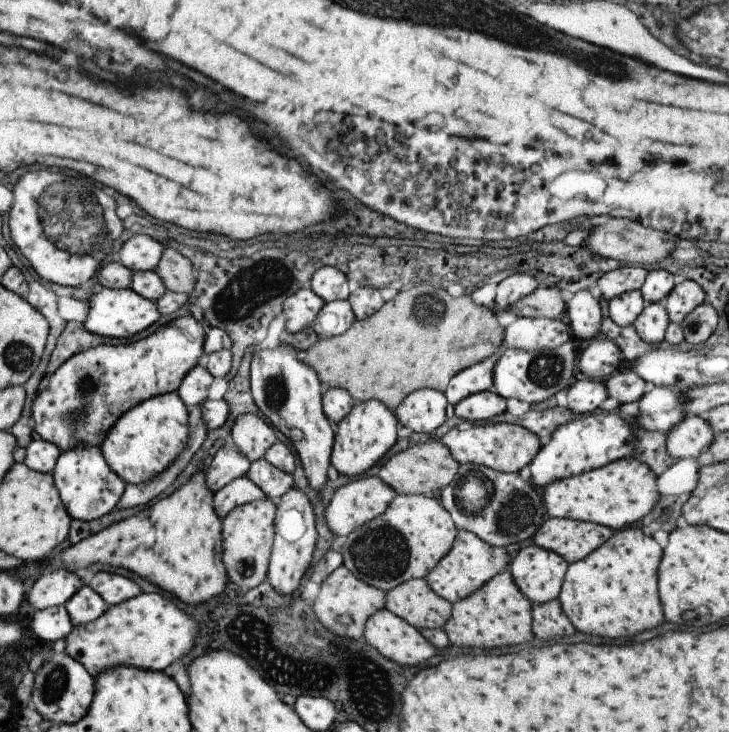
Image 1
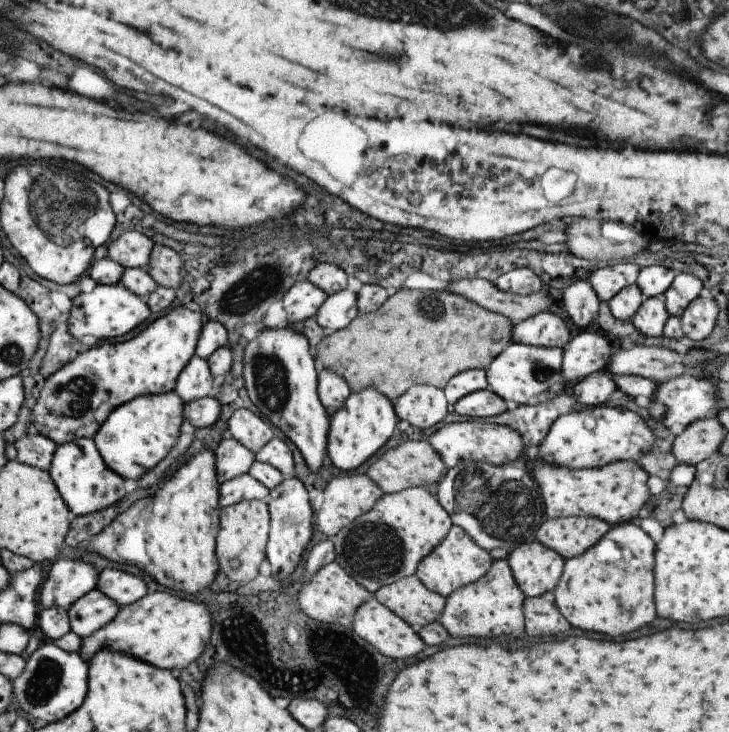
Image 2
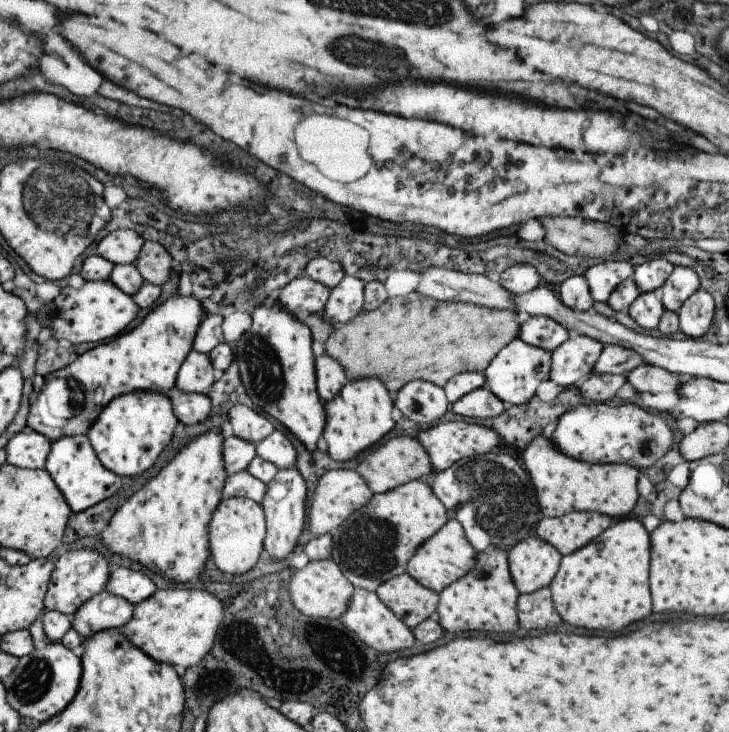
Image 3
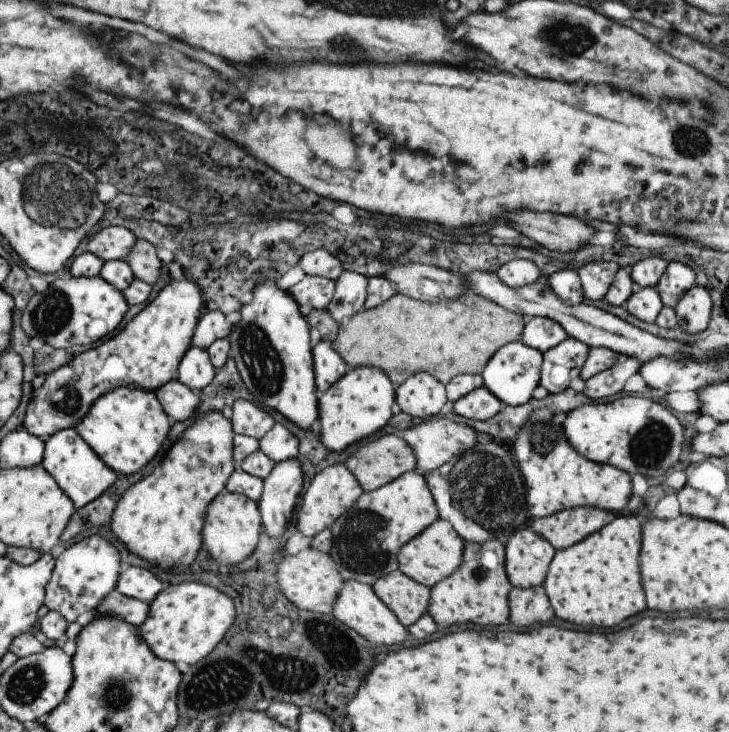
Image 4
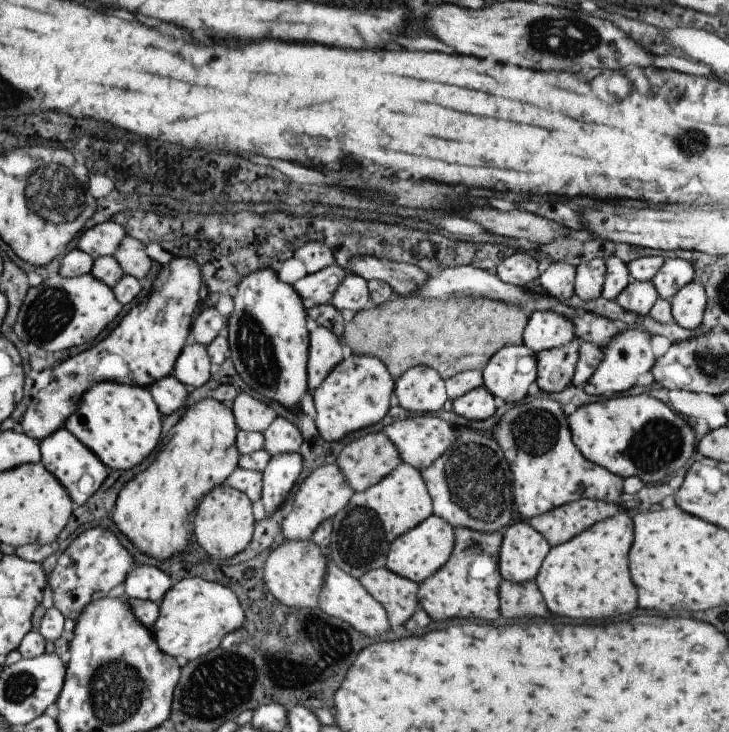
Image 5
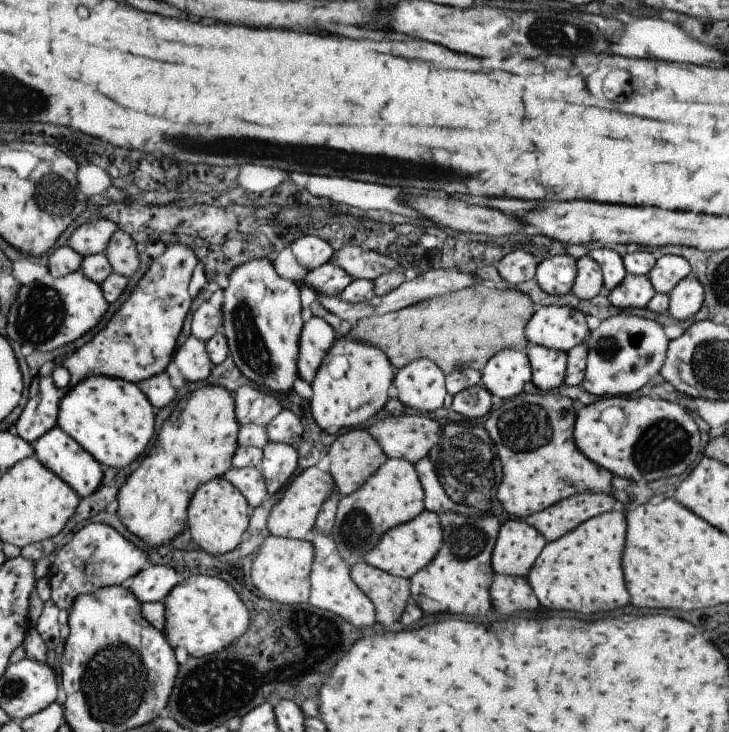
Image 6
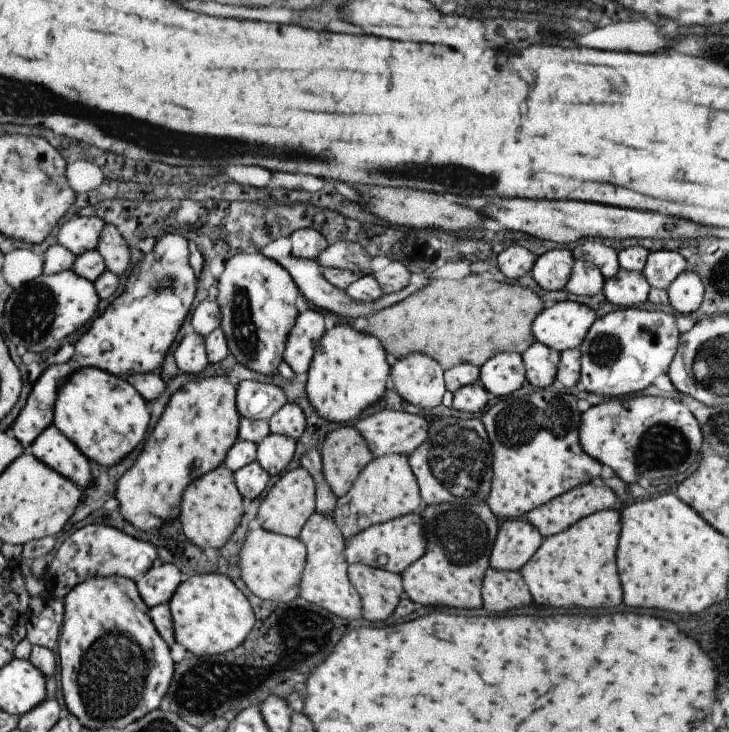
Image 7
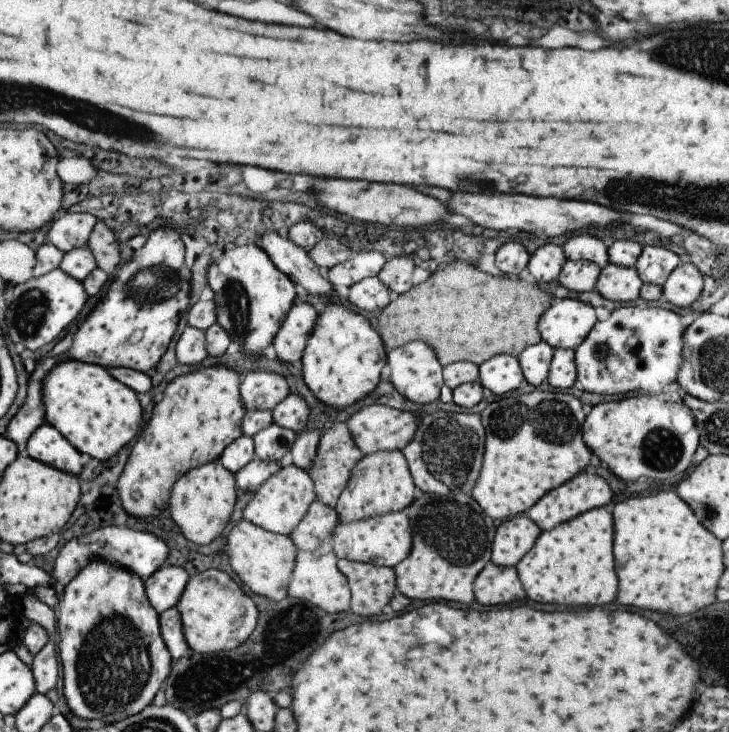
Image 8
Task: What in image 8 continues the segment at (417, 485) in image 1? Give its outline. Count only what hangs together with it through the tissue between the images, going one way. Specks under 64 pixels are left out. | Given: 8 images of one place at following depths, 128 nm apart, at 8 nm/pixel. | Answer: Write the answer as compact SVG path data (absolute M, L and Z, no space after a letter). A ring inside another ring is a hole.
M345 423L333 424L332 427L322 430L318 438L316 457L313 459L312 467L307 471L313 481L315 499L333 508L337 497L347 484L352 468L362 456Z

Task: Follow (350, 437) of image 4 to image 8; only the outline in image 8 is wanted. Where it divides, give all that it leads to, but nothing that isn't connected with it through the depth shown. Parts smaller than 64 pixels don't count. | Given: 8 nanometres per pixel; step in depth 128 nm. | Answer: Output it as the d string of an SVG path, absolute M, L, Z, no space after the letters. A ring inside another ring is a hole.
M332 302L318 314L300 362L302 379L321 404L346 409L364 399L377 386L387 350L371 327L372 323L362 316L347 312Z

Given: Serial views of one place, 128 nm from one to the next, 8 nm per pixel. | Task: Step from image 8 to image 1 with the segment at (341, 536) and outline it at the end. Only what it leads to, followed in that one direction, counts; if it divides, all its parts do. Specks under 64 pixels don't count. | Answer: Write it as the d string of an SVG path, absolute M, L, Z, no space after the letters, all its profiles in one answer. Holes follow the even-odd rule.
M459 529L449 552L446 552L424 579L437 596L453 604L471 595L495 575L507 570L510 560L511 554L505 551L505 547L489 546L472 532Z

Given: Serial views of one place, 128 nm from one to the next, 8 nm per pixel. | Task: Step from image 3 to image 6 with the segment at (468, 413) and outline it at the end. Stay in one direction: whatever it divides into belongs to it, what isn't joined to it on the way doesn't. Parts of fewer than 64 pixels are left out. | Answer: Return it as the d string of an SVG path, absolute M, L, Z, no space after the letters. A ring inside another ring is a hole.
M481 384L470 386L452 396L450 409L467 418L481 418L489 412L491 394Z

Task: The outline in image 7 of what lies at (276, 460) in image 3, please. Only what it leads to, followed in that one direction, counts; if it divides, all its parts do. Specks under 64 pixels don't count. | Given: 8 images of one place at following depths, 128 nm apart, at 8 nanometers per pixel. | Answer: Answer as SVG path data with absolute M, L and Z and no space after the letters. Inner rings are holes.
M285 403L267 420L268 432L296 441L305 430L303 411L293 403Z

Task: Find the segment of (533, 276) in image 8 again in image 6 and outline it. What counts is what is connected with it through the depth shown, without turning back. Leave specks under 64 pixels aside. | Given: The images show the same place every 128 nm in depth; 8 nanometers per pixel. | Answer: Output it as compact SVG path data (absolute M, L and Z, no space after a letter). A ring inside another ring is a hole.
M569 255L548 257L537 265L534 279L548 295L566 295L570 292L576 273L576 260Z

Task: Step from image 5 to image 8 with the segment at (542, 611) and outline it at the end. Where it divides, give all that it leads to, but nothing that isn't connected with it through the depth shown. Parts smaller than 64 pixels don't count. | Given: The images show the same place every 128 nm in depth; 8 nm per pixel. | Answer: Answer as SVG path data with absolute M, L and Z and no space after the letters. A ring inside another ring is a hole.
M487 563L472 584L475 600L483 606L509 604L525 596L514 567L498 567Z

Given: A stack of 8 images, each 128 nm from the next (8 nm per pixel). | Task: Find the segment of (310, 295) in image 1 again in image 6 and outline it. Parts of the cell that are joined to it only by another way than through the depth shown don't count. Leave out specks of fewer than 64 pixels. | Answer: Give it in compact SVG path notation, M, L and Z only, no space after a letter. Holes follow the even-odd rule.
M327 262L313 270L306 271L305 276L297 284L310 287L317 295L337 297L351 279L341 267Z

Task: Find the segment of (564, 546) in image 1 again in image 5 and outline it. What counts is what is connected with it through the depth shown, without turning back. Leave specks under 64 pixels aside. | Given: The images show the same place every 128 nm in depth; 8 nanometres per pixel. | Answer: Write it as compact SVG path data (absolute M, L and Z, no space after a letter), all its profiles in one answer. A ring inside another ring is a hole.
M579 499L529 518L529 525L550 547L556 547L621 509L615 503Z

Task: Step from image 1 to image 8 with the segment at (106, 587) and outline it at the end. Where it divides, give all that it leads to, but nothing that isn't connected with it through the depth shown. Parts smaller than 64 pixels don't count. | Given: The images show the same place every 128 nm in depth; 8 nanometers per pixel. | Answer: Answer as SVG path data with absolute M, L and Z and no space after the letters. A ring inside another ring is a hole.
M167 565L159 567L143 581L144 593L151 608L157 614L174 607L184 591L188 574L183 567Z

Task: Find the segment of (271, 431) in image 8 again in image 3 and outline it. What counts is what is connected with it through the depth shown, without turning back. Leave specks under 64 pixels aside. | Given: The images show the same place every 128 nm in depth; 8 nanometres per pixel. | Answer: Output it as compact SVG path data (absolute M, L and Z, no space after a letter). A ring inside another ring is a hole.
M279 469L266 484L266 491L260 502L264 512L265 534L262 548L273 561L284 560L298 551L297 538L305 524L305 483L301 475L293 469Z

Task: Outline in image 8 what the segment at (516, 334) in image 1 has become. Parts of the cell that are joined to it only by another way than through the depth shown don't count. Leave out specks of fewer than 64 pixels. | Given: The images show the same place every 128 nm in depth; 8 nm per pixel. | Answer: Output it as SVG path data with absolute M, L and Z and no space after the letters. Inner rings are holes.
M553 299L538 320L541 341L554 349L574 349L595 324L590 304L576 299Z

